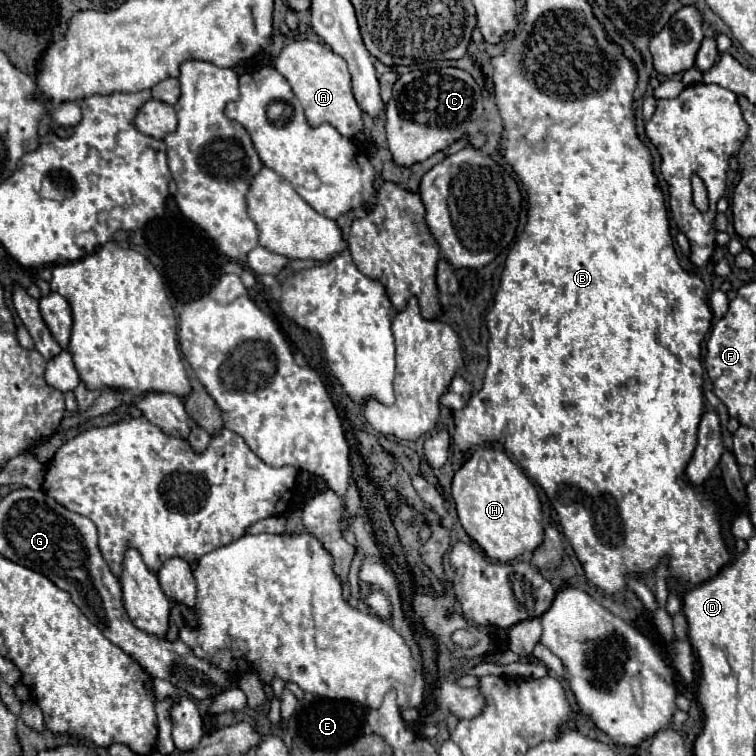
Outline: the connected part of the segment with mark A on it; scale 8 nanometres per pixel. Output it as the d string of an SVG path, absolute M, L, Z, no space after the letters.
M307 39L293 41L283 47L279 57L275 59L275 69L287 79L295 97L301 101L311 127L329 123L345 137L355 137L359 131L363 131L363 111L359 109L353 97L347 63L343 61L343 57L335 55L327 45Z

